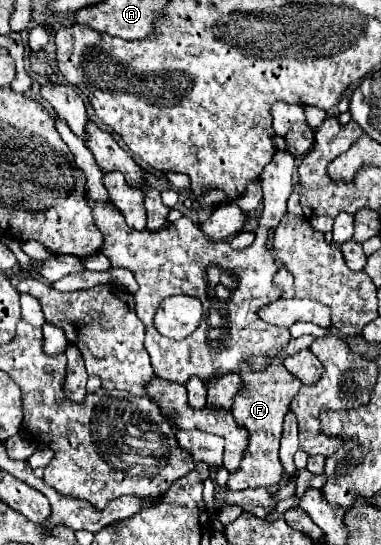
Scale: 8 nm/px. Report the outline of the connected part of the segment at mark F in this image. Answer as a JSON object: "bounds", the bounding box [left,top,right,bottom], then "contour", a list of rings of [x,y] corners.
{"bounds":[227,335,315,490],"contour":[[[309,335],[291,338],[287,347],[281,350],[281,354],[277,358],[273,358],[273,362],[267,366],[265,372],[253,372],[247,364],[243,364],[241,378],[243,378],[245,392],[235,396],[233,418],[237,420],[239,426],[247,428],[249,446],[247,446],[247,452],[241,460],[239,468],[235,472],[229,472],[229,480],[227,480],[229,490],[245,490],[245,488],[259,488],[259,486],[269,488],[269,486],[275,486],[281,482],[283,466],[279,462],[279,438],[281,438],[281,430],[283,430],[283,418],[289,412],[289,404],[291,404],[293,396],[301,388],[301,382],[285,370],[283,362],[288,356],[303,350],[303,348],[309,348],[309,344],[312,344],[314,340],[315,338]]]}

